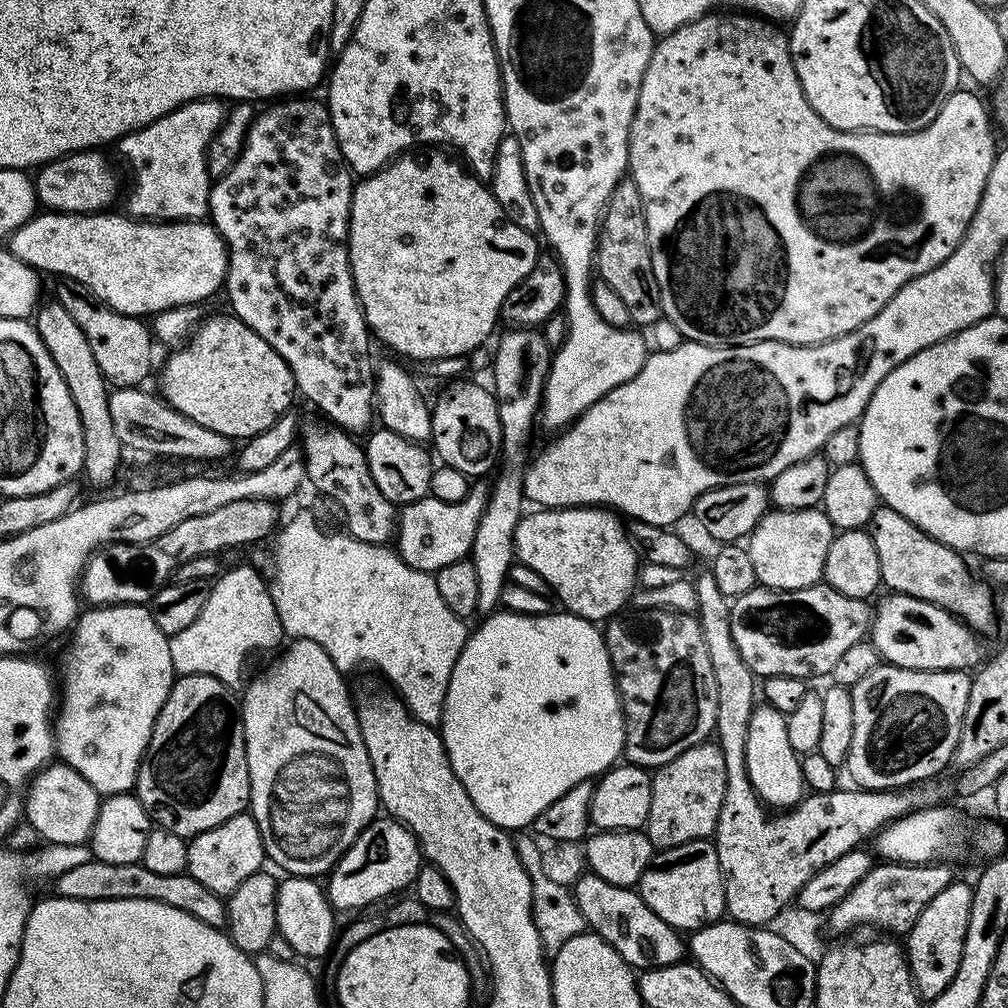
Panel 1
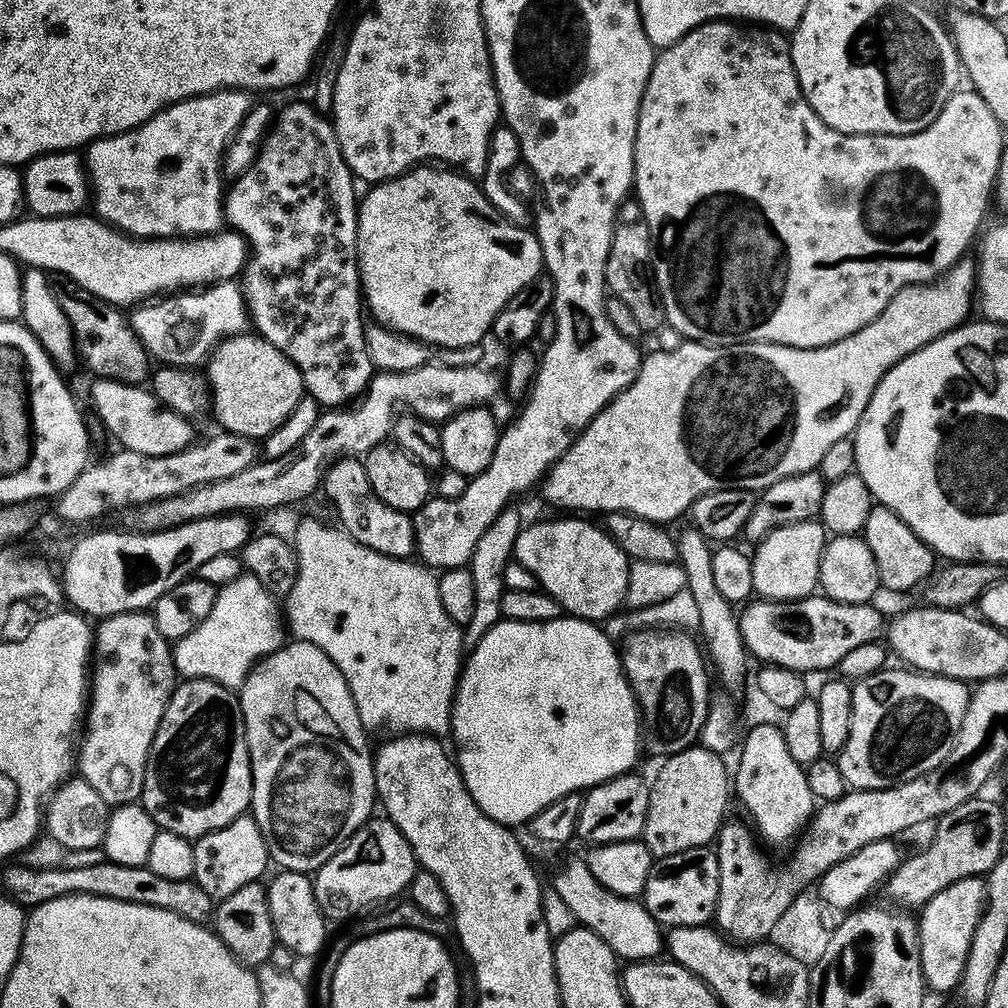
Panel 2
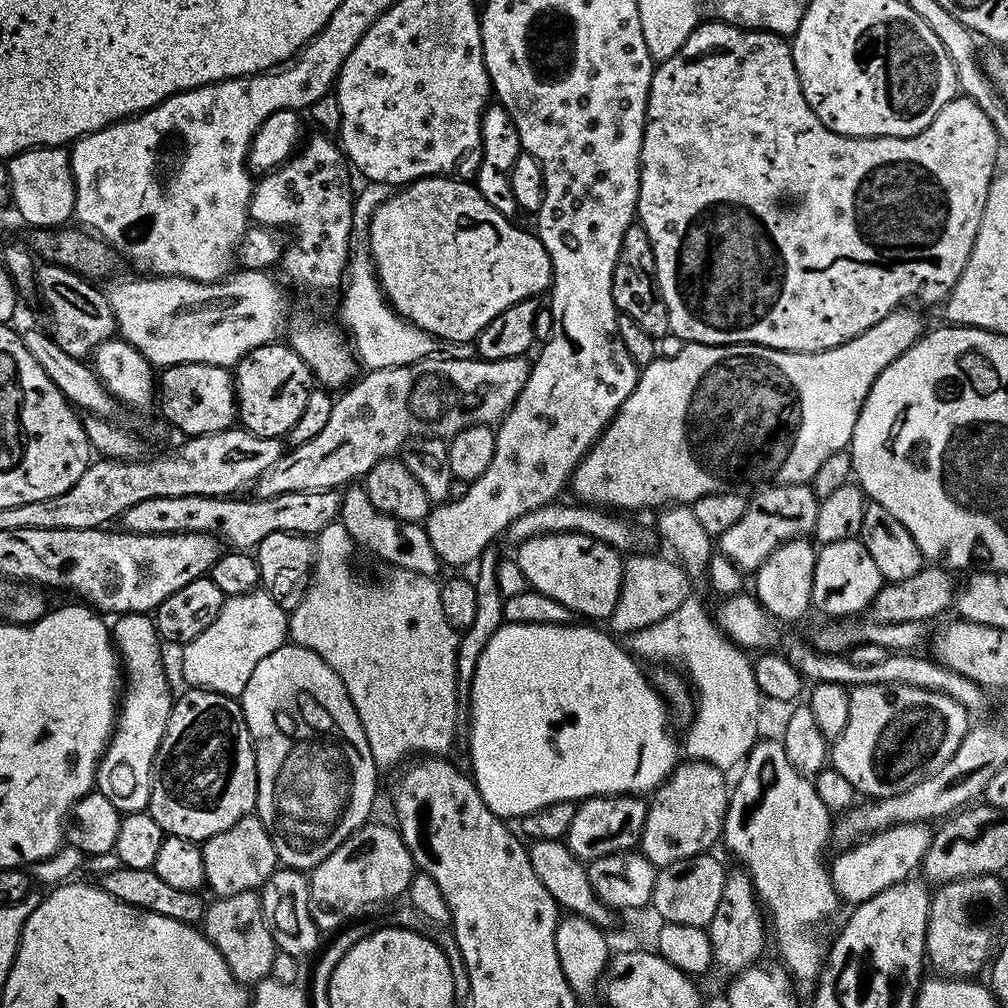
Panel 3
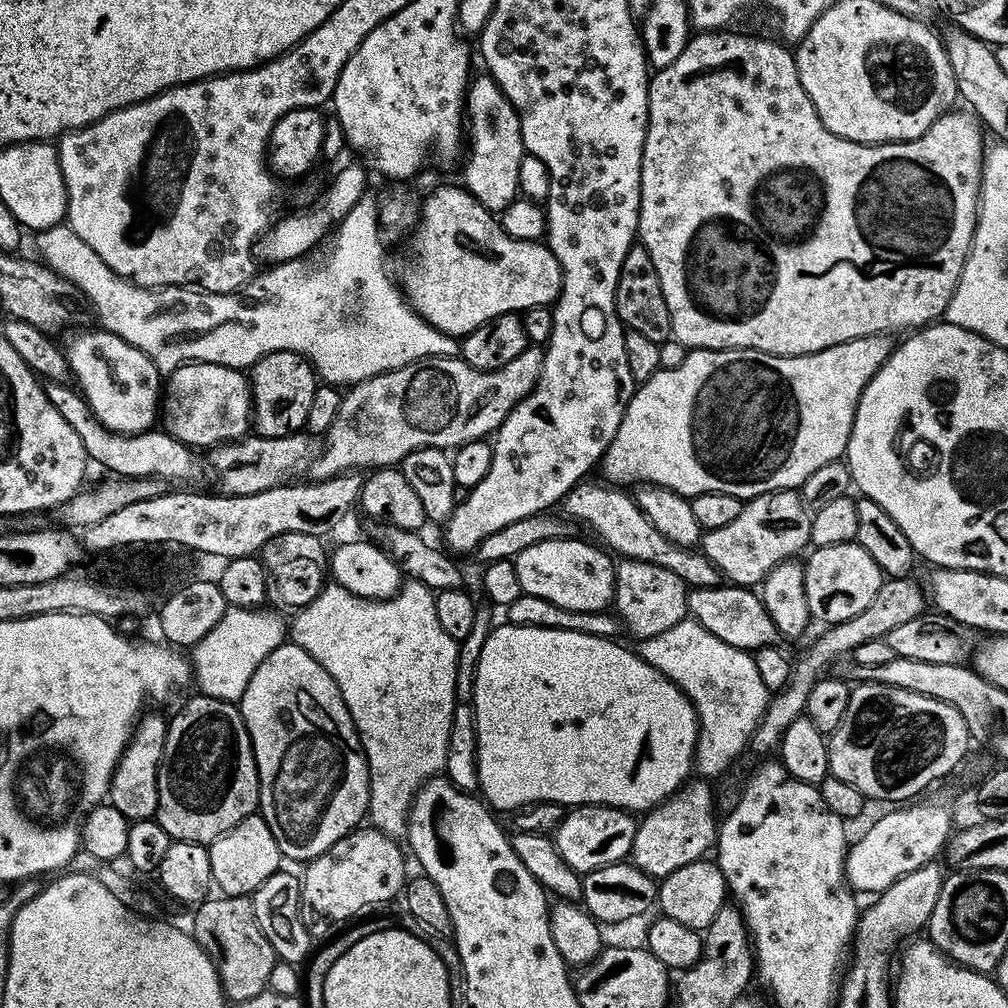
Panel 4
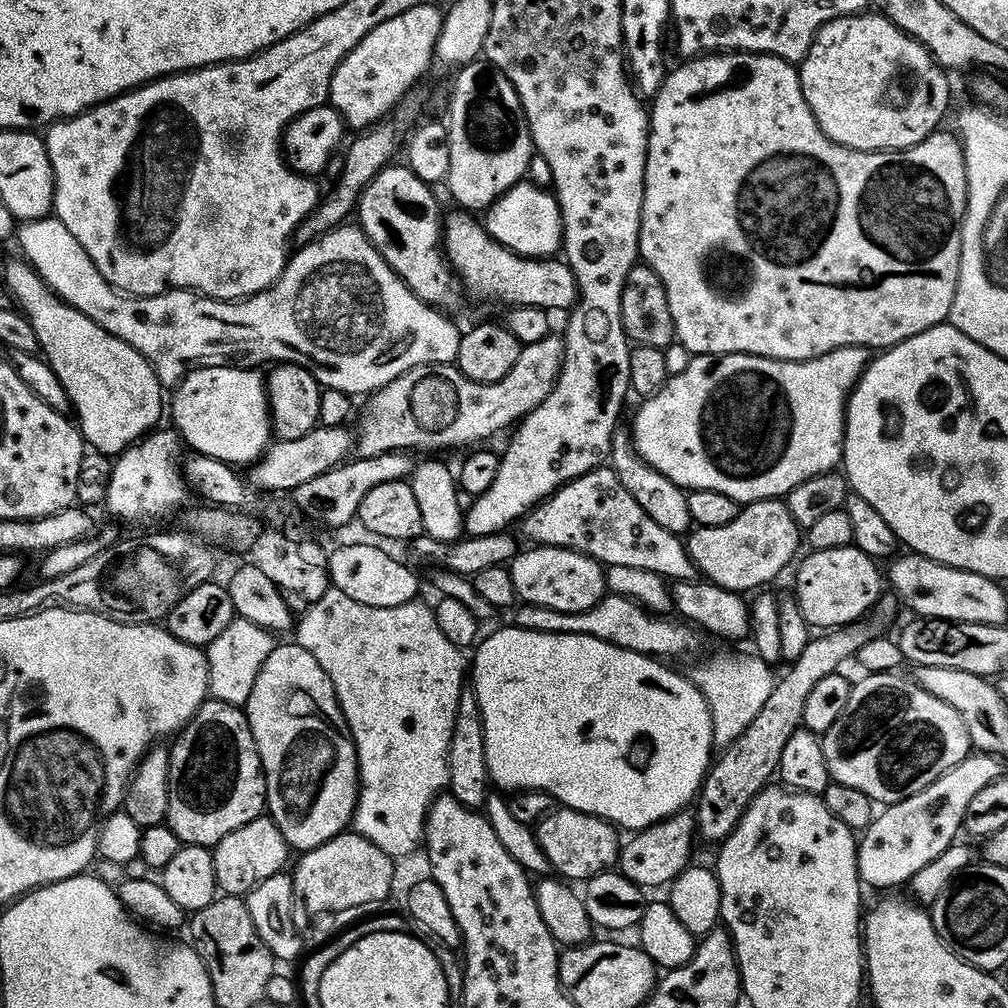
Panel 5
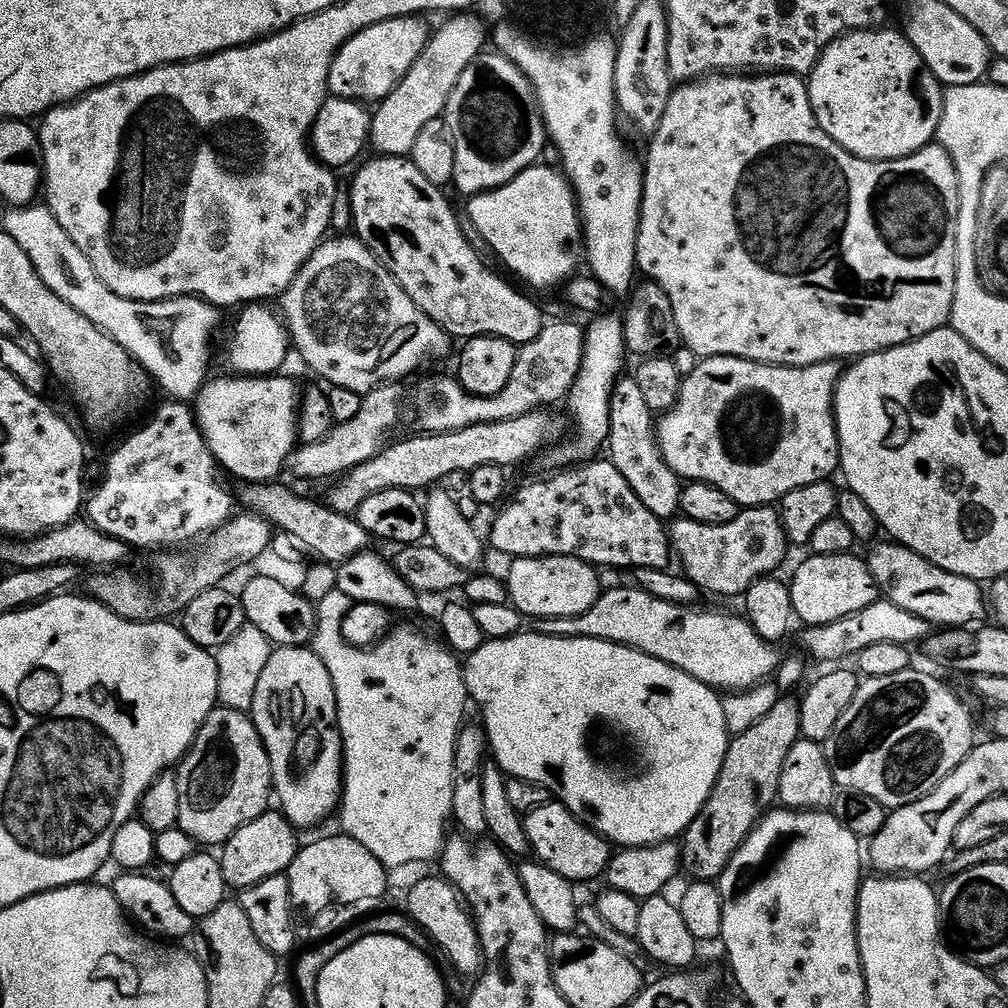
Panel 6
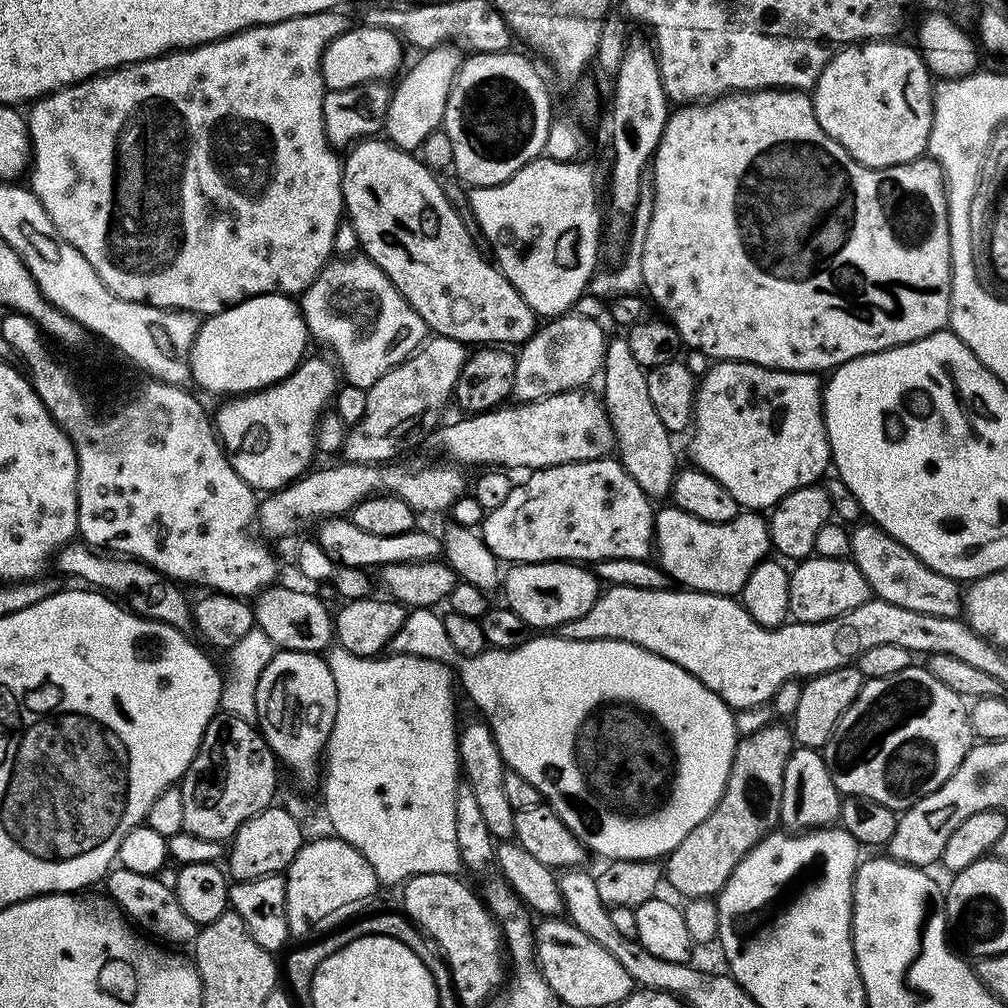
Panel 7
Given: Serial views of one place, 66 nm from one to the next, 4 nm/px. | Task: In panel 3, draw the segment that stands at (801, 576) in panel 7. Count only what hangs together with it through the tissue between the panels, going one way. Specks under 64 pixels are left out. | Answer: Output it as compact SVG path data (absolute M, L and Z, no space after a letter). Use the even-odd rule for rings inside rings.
M859 539L847 540L846 542L830 542L823 545L816 553L816 565L814 566L814 582L812 583L812 608L820 611L824 618L856 618L861 615L860 611L867 609L872 600L881 590L885 583L874 558L870 558L870 550L861 544Z

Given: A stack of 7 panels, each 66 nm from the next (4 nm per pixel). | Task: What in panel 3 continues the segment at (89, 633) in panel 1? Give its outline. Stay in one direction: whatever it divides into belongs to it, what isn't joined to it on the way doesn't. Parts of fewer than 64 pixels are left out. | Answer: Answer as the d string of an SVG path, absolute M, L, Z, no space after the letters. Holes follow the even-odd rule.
M126 612L117 615L115 620L116 625L111 625L110 635L122 665L122 695L118 700L118 715L112 736L96 767L94 788L121 814L127 814L145 811L150 802L152 763L170 718L174 691L164 673L165 649L155 619L142 612Z

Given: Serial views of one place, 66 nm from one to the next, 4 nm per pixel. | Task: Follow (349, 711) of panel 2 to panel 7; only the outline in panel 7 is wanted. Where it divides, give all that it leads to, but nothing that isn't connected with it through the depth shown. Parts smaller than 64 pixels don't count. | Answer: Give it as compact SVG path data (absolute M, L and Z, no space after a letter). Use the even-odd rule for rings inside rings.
M277 651L276 656L262 670L262 678L258 678L256 691L256 719L260 735L270 746L277 761L284 764L300 780L317 779L322 768L324 749L334 726L334 718L338 710L338 690L334 686L334 674L330 674L330 666L323 655L314 652Z

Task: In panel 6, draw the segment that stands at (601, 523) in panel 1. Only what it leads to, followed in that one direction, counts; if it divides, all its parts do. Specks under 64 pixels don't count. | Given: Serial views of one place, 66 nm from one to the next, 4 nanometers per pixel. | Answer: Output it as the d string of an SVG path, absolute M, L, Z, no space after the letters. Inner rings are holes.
M517 556L506 575L508 599L528 618L582 614L600 596L597 569L577 556Z

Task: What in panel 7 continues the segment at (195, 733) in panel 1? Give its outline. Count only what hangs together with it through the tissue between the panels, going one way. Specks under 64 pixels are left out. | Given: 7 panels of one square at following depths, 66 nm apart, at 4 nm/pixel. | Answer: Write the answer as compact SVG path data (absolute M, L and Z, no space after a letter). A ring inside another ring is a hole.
M217 711L202 734L202 742L178 787L182 794L184 831L198 838L231 841L232 835L254 814L266 810L276 796L278 761L256 724Z

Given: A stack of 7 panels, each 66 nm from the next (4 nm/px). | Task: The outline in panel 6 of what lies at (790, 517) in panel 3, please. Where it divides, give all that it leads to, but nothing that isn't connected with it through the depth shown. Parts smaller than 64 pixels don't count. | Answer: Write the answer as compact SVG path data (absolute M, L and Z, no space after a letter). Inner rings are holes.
M593 458L575 466L556 470L548 474L545 480L532 480L529 484L522 485L512 497L509 495L507 499L499 505L499 508L501 507L500 513L493 518L492 529L489 530L488 536L486 532L487 543L491 545L491 547L493 544L498 551L505 552L508 558L515 558L517 556L577 556L580 560L586 560L593 566L608 565L619 570L627 570L626 568L630 567L629 569L635 570L638 568L668 568L670 564L670 562L668 562L669 536L669 538L672 539L672 548L676 551L677 558L680 559L681 566L679 565L679 567L682 569L683 575L695 582L696 587L703 590L705 593L717 592L720 596L741 595L758 577L769 575L772 571L775 571L775 567L783 560L786 550L788 550L788 543L785 538L784 528L781 525L779 511L775 507L771 505L747 505L739 509L736 516L732 518L730 522L722 522L721 524L707 524L706 522L694 522L687 518L676 518L668 524L670 526L667 532L667 530L664 529L664 526L666 526L665 521L656 517L642 504L641 499L634 494L629 483L627 483L622 474L615 469L611 461L608 458L600 459L601 458Z

